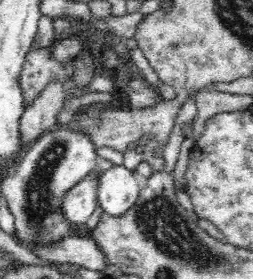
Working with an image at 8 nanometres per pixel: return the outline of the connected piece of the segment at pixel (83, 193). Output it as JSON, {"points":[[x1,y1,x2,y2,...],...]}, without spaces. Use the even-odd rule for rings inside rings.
{"points":[[95,158,94,168,67,194,63,207,70,222,86,223,92,212,96,210,96,194,100,182,100,170,96,170,96,167,102,160]]}

